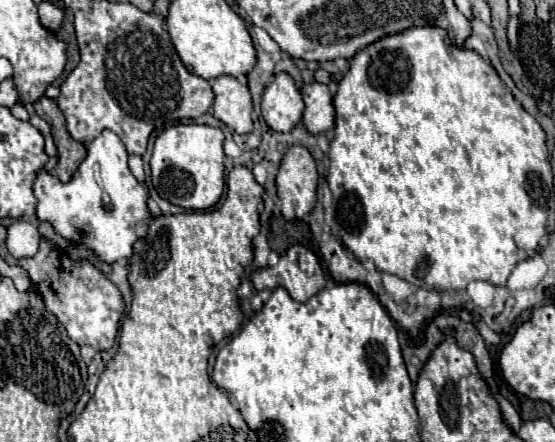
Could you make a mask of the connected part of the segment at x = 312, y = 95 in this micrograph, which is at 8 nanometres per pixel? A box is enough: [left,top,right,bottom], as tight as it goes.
[301,83,335,135]

